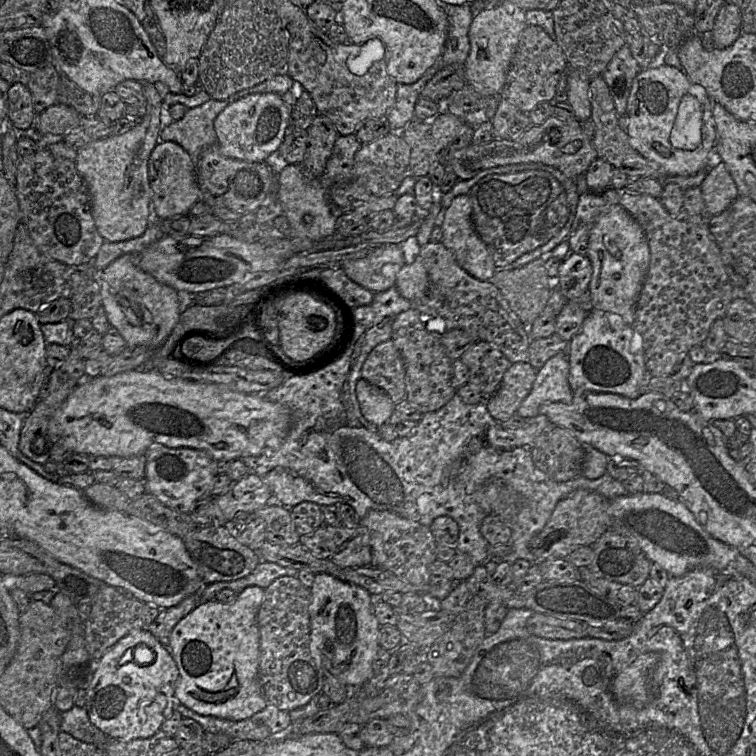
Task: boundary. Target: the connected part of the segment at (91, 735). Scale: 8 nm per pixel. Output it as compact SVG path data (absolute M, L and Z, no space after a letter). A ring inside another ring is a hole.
M73 706L69 711L61 713L61 731L70 734L74 738L97 746L104 746L107 737L97 729L89 720L86 708Z

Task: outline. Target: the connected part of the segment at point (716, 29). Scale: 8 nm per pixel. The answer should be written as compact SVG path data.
M725 2L717 14L711 31L715 47L725 49L731 46L742 33L741 9Z

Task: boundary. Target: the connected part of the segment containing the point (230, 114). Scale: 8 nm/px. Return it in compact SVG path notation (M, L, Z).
M275 93L250 94L229 104L213 123L220 153L246 162L264 162L282 144L290 125L292 108Z

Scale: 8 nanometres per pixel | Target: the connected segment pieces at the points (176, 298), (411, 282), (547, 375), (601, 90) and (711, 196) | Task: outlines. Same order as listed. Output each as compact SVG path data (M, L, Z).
M124 254L99 273L104 308L111 327L122 335L128 347L158 349L172 333L182 313L182 299L172 287L156 280L137 265L138 254Z
M419 256L410 264L404 264L397 274L395 287L409 301L419 300L426 292L429 277Z
M557 354L536 371L530 392L520 403L516 414L522 418L539 415L542 404L570 402L573 392L569 386L569 360L567 354Z
M602 76L590 81L589 98L591 103L591 120L595 125L592 143L598 158L609 162L613 168L623 171L629 178L645 178L664 180L667 176L665 170L657 163L643 157L630 144L629 137L618 124L618 114L611 96L609 87Z
M718 162L708 170L700 188L711 216L725 211L740 196L724 162Z

